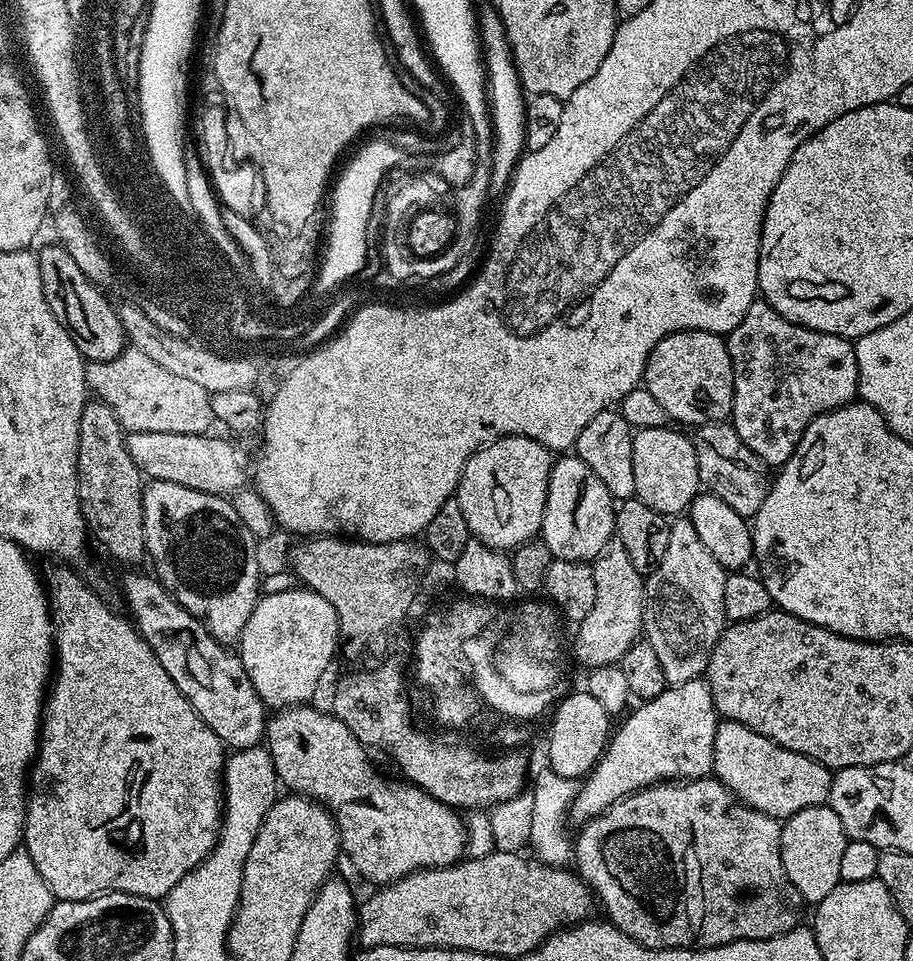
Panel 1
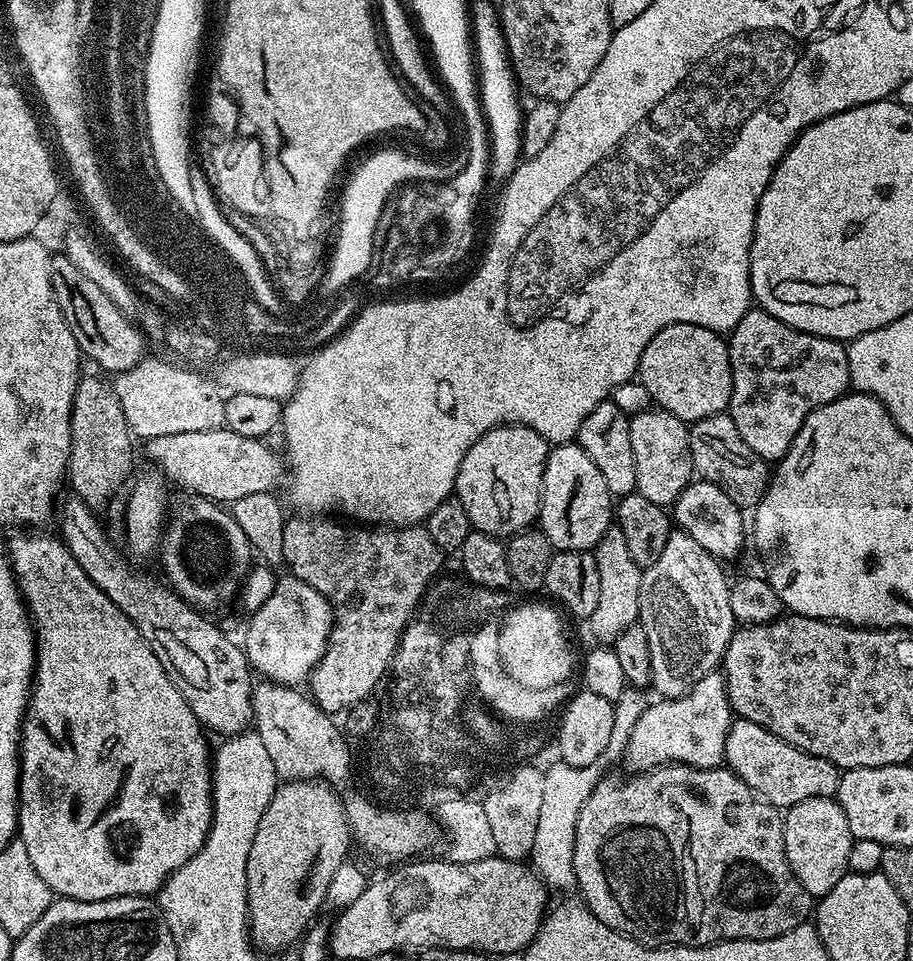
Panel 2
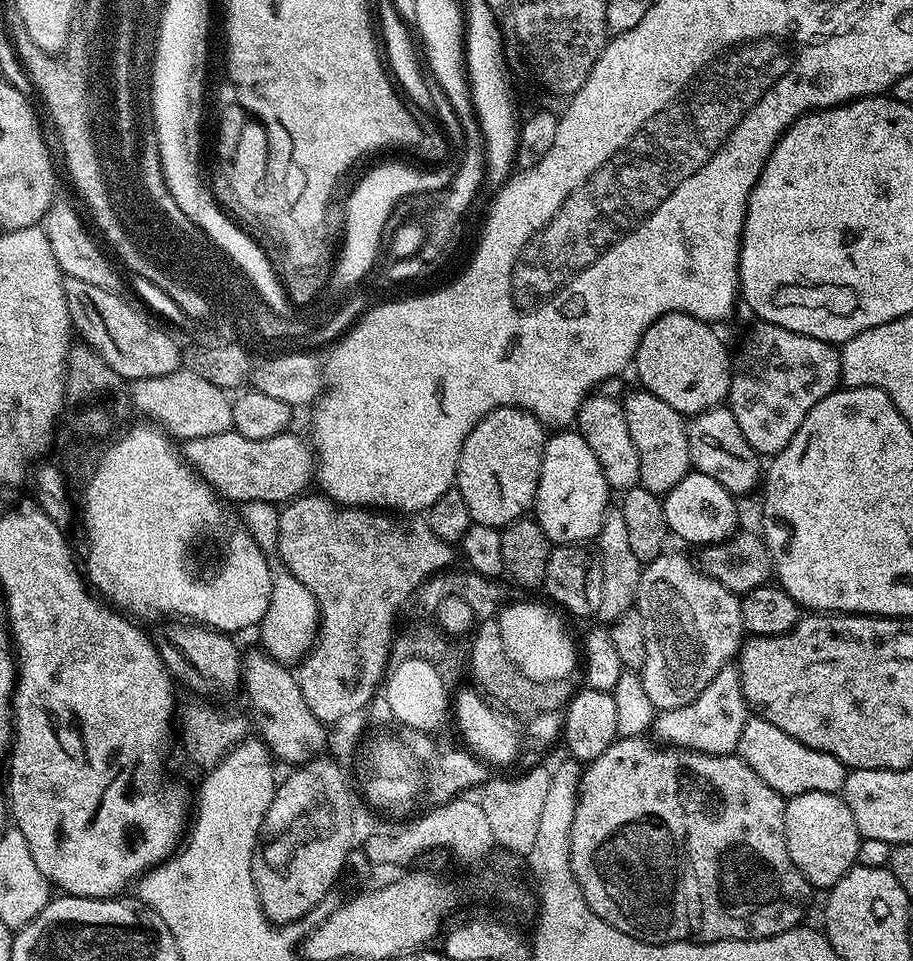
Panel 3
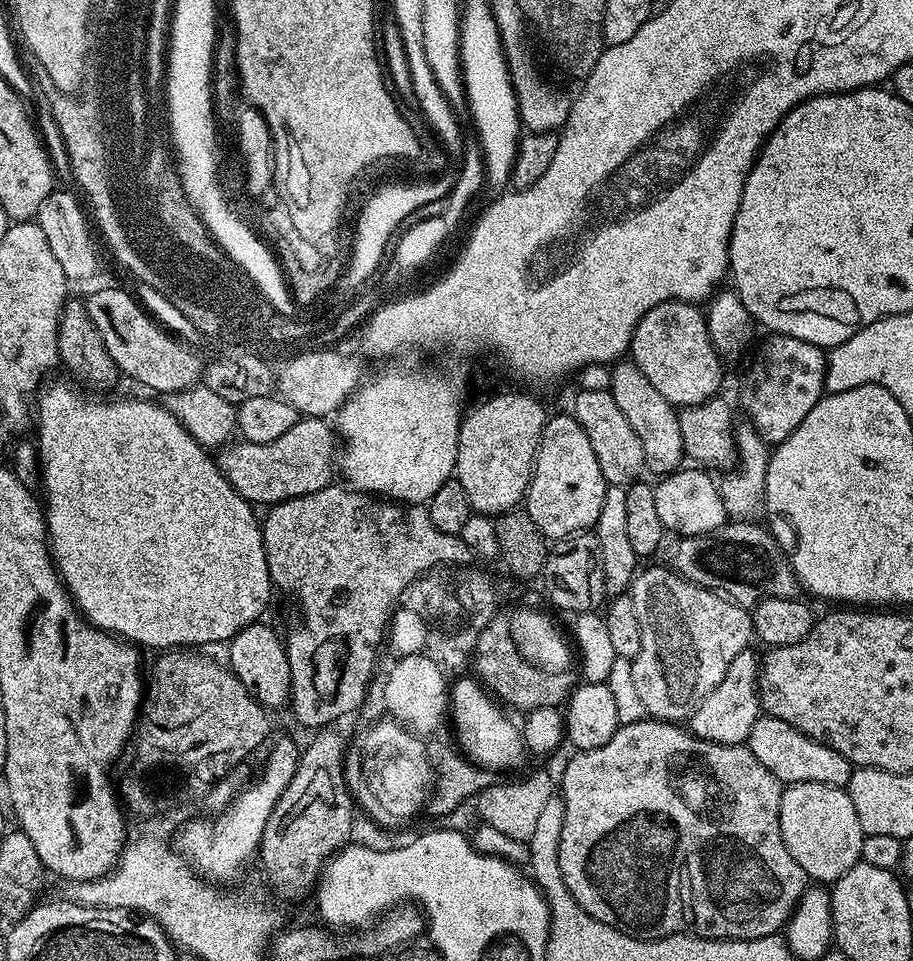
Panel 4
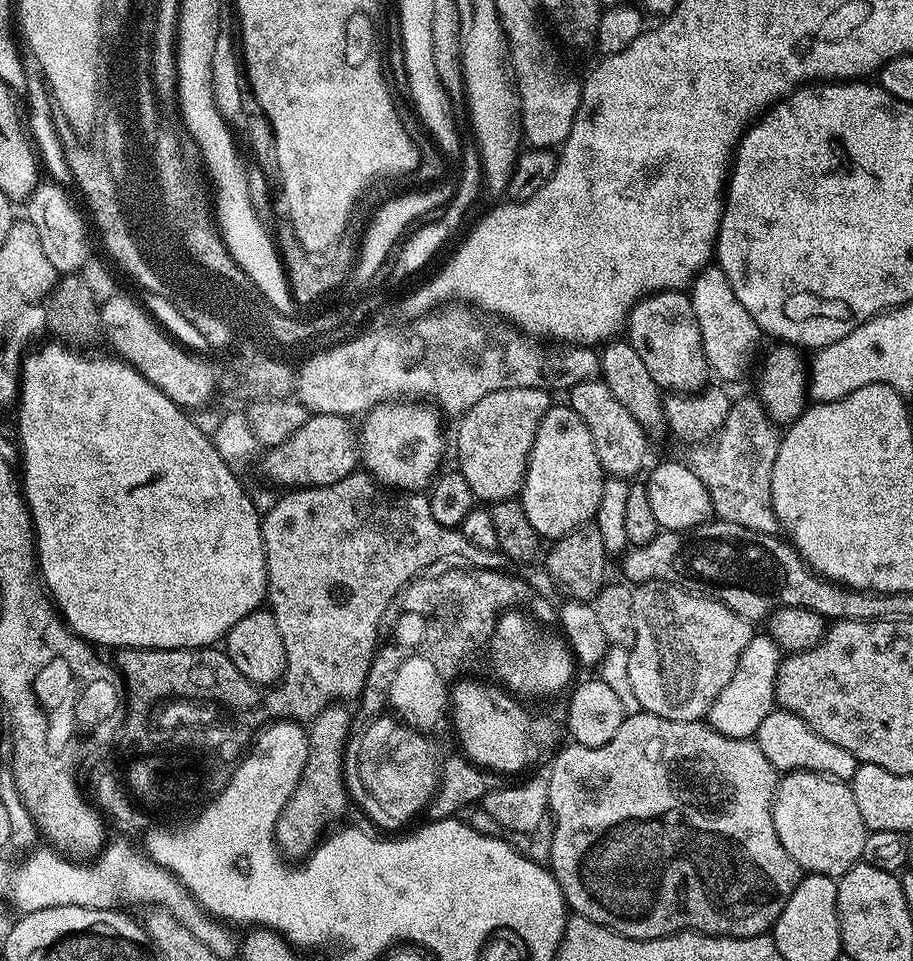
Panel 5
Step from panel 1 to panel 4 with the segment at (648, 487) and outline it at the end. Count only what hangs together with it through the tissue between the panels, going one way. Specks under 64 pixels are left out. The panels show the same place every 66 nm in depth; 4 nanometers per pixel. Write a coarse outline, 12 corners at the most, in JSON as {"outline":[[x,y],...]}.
{"outline":[[631,359],[611,365],[608,391],[642,442],[644,466],[685,463],[680,412]]}

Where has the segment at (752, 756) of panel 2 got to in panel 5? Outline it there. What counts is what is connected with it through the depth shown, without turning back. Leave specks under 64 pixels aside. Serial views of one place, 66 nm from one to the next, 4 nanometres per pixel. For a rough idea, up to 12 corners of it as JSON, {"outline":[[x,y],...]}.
{"outline":[[774,710],[755,737],[777,773],[851,782],[850,750]]}

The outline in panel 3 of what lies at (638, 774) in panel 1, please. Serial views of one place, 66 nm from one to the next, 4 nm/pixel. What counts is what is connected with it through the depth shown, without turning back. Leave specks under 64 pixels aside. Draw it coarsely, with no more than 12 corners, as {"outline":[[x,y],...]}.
{"outline":[[739,667],[714,674],[694,702],[660,712],[664,746],[736,752],[750,709]]}

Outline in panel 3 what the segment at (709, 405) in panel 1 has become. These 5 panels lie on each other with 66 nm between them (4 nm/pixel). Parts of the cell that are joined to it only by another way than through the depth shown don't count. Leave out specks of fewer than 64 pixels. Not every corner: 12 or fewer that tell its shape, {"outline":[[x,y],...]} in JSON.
{"outline":[[655,320],[639,387],[685,418],[723,405],[734,360],[707,320]]}

